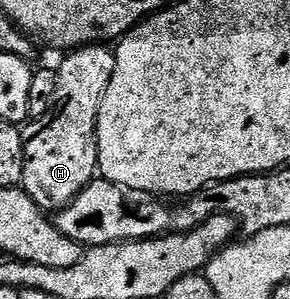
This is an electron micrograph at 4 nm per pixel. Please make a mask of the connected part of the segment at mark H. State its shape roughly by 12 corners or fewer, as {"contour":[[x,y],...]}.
{"contour":[[106,45],[56,67],[48,113],[21,128],[20,186],[43,213],[99,174]]}

